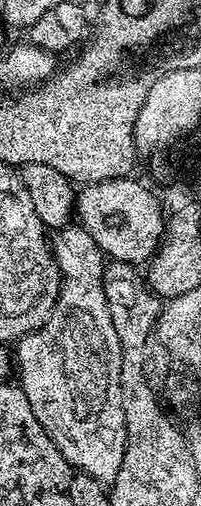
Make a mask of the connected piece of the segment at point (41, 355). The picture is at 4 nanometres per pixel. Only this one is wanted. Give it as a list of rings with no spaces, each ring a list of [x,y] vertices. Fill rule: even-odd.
[[[71,223],[53,234],[52,252],[62,274],[62,287],[54,302],[54,310],[50,312],[50,320],[45,321],[37,331],[29,333],[27,337],[21,338],[17,342],[16,348],[18,348],[18,355],[16,351],[16,369],[22,372],[20,387],[24,391],[28,403],[32,403],[32,411],[36,411],[36,419],[40,419],[40,423],[48,431],[48,435],[56,443],[56,447],[62,452],[64,457],[68,459],[70,465],[73,465],[76,469],[84,470],[89,477],[94,477],[100,482],[113,483],[116,475],[120,471],[120,463],[124,459],[124,451],[126,450],[126,424],[124,423],[122,380],[120,379],[120,371],[122,370],[120,335],[116,335],[116,327],[112,325],[112,311],[108,309],[104,286],[102,285],[102,273],[107,267],[107,262],[104,260],[103,251],[96,243],[96,239],[92,239],[90,232],[82,228],[81,224],[78,223]]]

